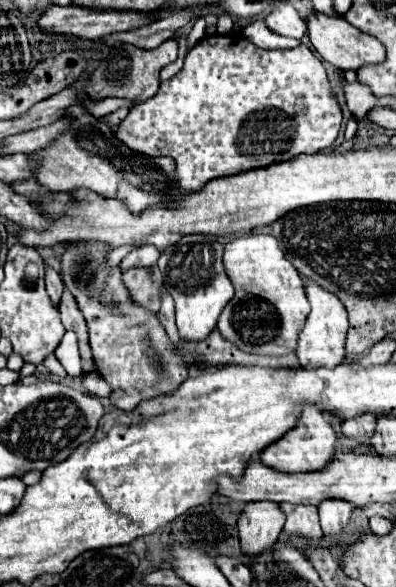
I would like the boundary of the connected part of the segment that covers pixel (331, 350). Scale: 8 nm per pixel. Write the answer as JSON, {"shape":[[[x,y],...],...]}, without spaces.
{"shape":[[[304,281],[304,285],[306,285],[306,295],[308,295],[308,301],[312,305],[312,311],[306,319],[302,333],[300,333],[296,355],[298,355],[300,365],[304,369],[316,369],[316,367],[334,369],[338,363],[342,363],[346,359],[346,349],[344,349],[346,333],[348,333],[346,309],[338,301],[338,297],[334,297],[326,289],[318,287],[314,281]]]}

